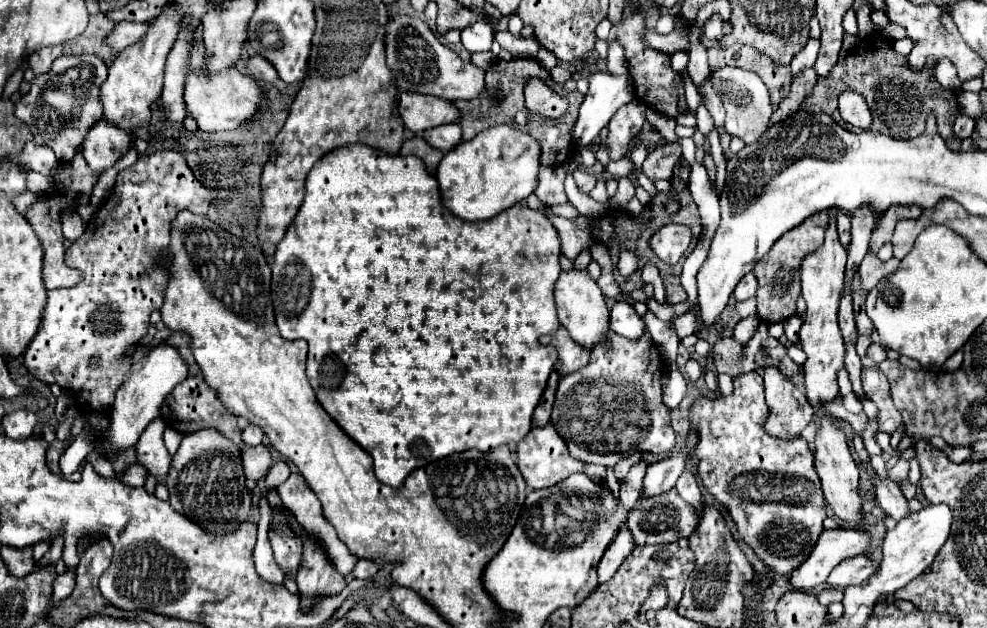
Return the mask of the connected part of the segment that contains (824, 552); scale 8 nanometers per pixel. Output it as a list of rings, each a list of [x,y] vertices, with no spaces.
[[[840,527],[824,531],[810,557],[790,573],[790,583],[798,589],[812,589],[826,583],[830,571],[844,559],[868,553],[872,537],[864,529]]]

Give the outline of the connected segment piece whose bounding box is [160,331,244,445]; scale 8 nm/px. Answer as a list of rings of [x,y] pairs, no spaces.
[[[176,331],[176,339],[180,341],[182,349],[180,349],[180,355],[188,361],[190,365],[190,377],[186,381],[182,381],[180,385],[174,387],[174,391],[166,397],[166,401],[162,403],[162,409],[160,409],[160,415],[162,419],[166,421],[168,427],[180,431],[180,433],[194,433],[194,431],[200,431],[200,429],[206,429],[206,427],[214,427],[218,429],[220,433],[224,433],[226,437],[230,437],[234,443],[240,443],[244,445],[242,441],[242,431],[236,423],[236,417],[230,413],[230,409],[222,407],[222,403],[218,401],[216,393],[206,385],[200,369],[198,369],[198,363],[188,355],[188,347],[190,347],[190,335],[188,333],[178,333]]]

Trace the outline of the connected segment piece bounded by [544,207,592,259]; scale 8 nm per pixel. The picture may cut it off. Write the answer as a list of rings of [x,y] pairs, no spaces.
[[[548,207],[544,213],[550,219],[550,223],[556,227],[558,237],[560,237],[562,255],[566,255],[568,259],[576,259],[578,253],[584,249],[584,245],[592,245],[592,235],[588,231],[580,229],[576,225],[576,221],[568,221],[564,217],[558,217]]]

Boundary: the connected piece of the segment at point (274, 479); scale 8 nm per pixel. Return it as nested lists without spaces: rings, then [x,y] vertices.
[[[278,461],[278,463],[274,463],[272,469],[270,469],[270,473],[268,473],[268,477],[266,477],[266,485],[274,489],[274,487],[280,485],[282,481],[286,481],[288,475],[290,475],[290,467],[288,467],[288,463]]]

